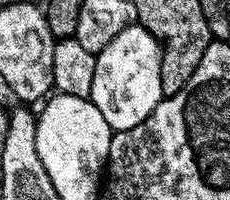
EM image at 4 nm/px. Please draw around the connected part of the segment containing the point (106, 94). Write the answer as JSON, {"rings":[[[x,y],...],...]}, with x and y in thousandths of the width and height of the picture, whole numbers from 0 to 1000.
{"rings":[[[604,110],[570,120],[478,230],[417,265],[417,325],[409,330],[409,430],[391,495],[426,550],[443,550],[443,590],[483,630],[491,660],[565,650],[565,630],[600,630],[661,565],[670,530],[687,530],[717,485],[704,450],[704,245],[687,205],[617,135]]]}

